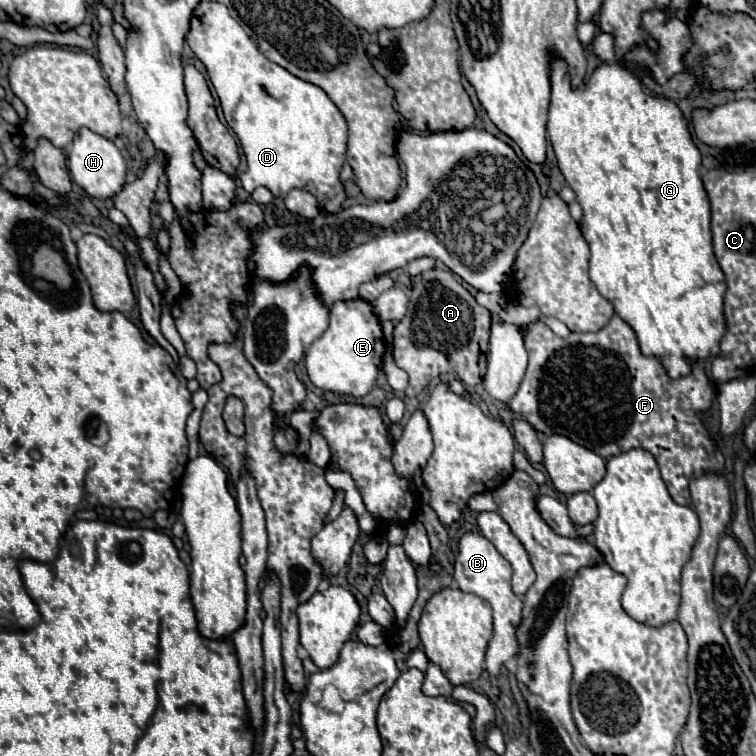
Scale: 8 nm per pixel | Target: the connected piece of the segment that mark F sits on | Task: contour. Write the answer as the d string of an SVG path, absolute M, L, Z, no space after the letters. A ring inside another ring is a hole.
M613 314L603 330L591 334L571 332L569 338L559 338L543 322L537 322L525 334L525 350L529 352L529 366L509 406L523 414L535 430L543 432L545 436L563 434L605 460L631 448L649 450L661 468L661 476L671 498L683 506L691 504L687 490L691 478L703 474L705 470L723 472L723 454L705 426L715 388L711 386L701 362L695 362L695 376L689 374L677 380L669 378L659 358L641 354L633 328L617 314Z

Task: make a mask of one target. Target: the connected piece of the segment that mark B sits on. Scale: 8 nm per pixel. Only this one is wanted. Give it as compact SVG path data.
M469 532L469 534L461 536L461 540L459 540L459 552L457 552L457 562L455 562L455 580L463 592L471 592L471 594L485 598L493 608L495 630L493 630L493 638L487 646L485 664L487 664L487 672L491 676L499 676L503 664L519 654L517 628L521 624L523 602L511 590L511 564L495 550L495 546L487 538L483 538L477 532Z

